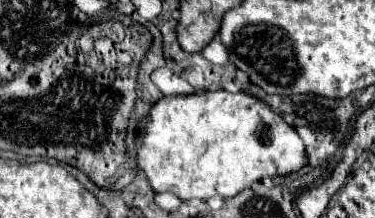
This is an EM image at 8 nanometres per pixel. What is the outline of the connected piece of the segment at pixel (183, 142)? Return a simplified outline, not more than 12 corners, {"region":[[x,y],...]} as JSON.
{"region":[[245,92],[165,96],[137,166],[155,192],[233,198],[299,172],[297,130]]}

